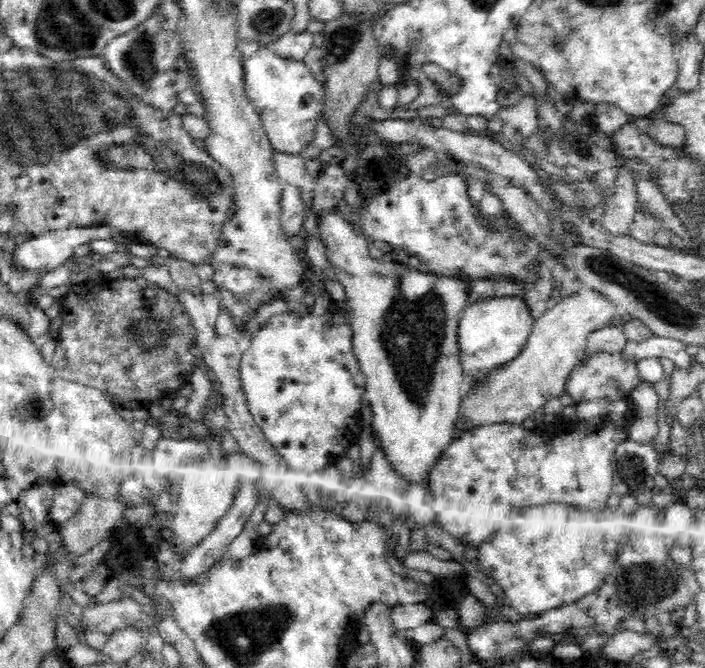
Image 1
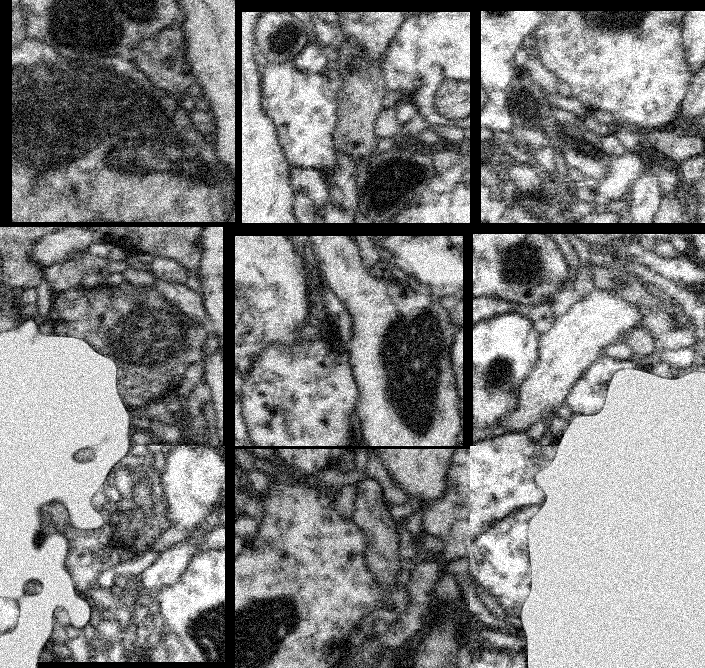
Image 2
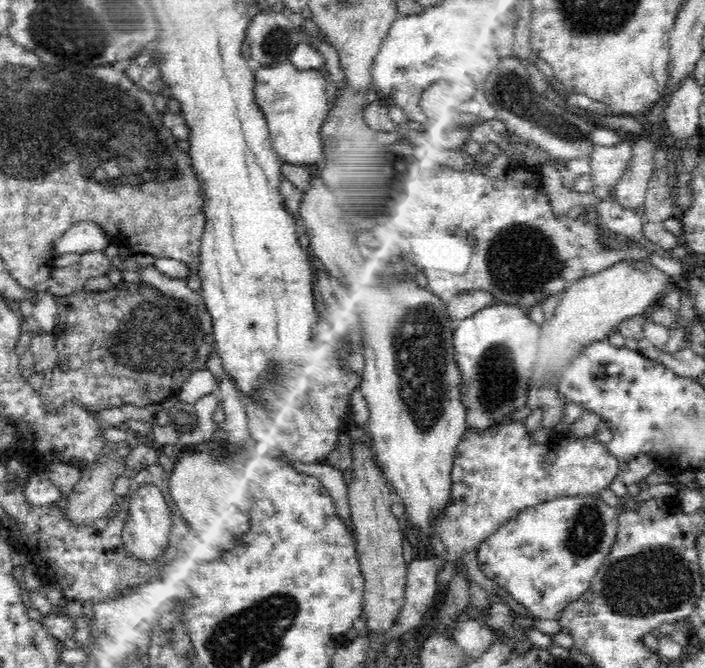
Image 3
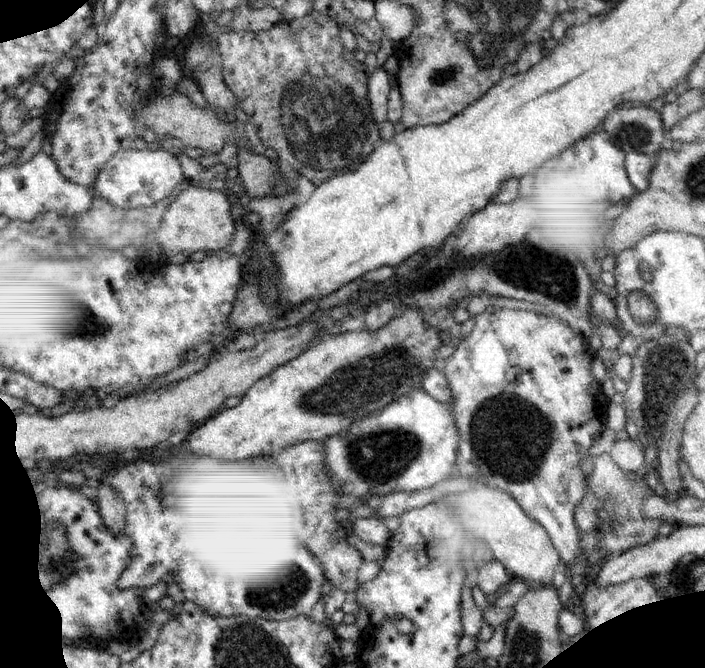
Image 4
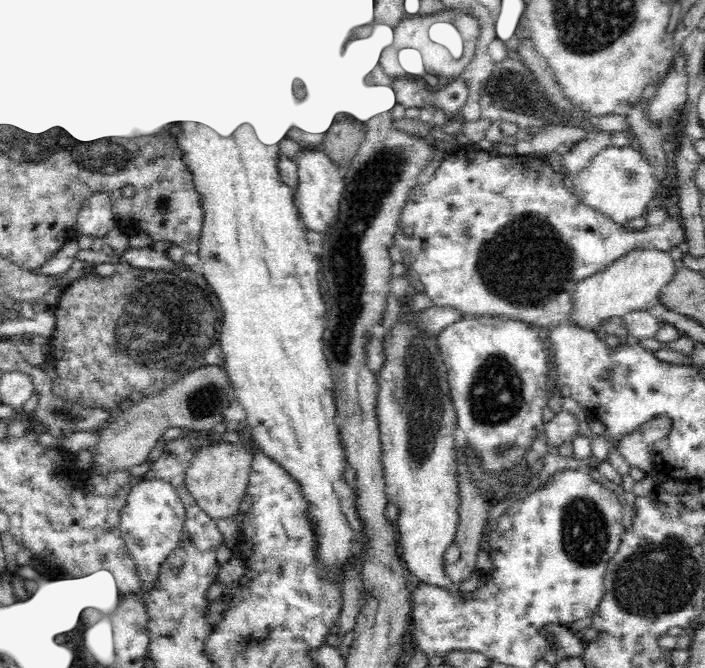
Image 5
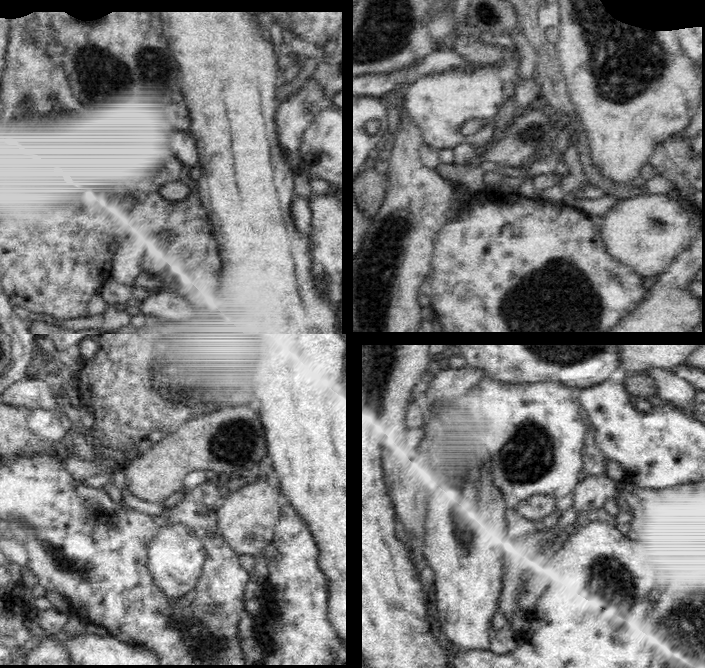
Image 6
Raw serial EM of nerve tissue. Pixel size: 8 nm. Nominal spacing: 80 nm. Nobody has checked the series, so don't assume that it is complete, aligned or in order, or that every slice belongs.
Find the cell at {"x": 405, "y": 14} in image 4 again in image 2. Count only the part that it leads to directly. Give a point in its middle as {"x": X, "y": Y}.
{"x": 54, "y": 248}

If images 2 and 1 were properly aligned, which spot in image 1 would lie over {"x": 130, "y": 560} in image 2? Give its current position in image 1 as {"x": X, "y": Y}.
{"x": 147, "y": 567}

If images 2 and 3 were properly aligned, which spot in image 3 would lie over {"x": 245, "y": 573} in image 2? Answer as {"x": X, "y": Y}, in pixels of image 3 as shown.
{"x": 244, "y": 570}

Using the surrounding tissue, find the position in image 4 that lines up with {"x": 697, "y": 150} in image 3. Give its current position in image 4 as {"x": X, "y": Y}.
{"x": 673, "y": 561}

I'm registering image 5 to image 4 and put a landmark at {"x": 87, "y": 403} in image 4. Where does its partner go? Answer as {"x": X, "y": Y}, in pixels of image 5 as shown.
{"x": 347, "y": 646}

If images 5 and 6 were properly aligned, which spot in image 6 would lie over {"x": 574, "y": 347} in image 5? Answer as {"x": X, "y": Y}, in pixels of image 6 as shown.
{"x": 609, "y": 407}

